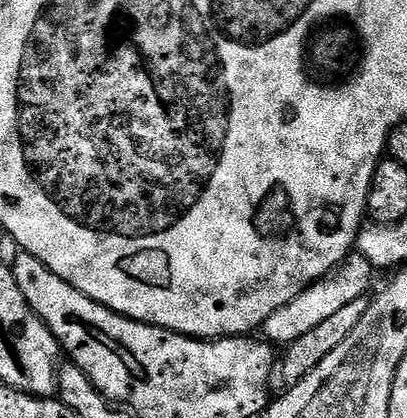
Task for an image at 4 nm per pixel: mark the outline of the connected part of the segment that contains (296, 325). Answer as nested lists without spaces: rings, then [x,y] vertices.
[[[349,255],[328,276],[322,277],[308,285],[302,293],[291,303],[279,307],[275,315],[271,315],[265,321],[263,333],[270,342],[288,343],[307,335],[311,327],[319,327],[319,323],[325,322],[329,316],[335,315],[342,307],[347,307],[351,302],[360,300],[366,296],[365,291],[369,287],[369,280],[375,276],[375,270],[367,259],[360,255]]]

